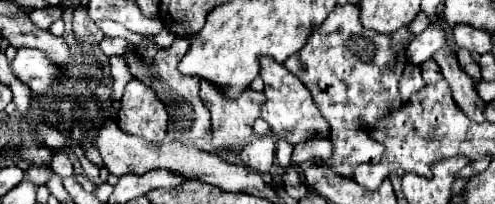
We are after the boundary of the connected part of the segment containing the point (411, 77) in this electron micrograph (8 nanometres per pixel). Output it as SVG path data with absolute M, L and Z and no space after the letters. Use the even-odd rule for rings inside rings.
M406 64L404 68L404 74L402 74L402 80L400 80L400 94L402 94L402 100L408 100L414 92L418 92L420 88L424 88L424 80L422 80L422 72L420 72L420 66L416 64Z

